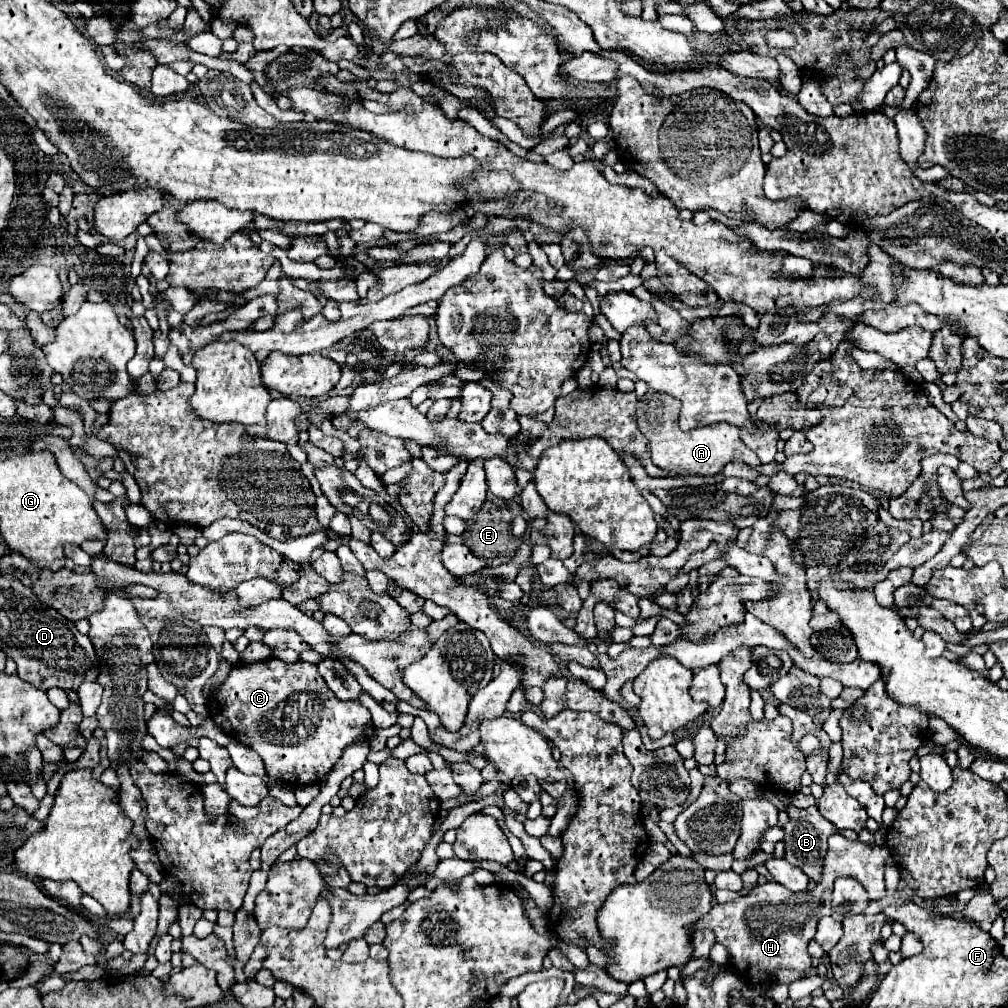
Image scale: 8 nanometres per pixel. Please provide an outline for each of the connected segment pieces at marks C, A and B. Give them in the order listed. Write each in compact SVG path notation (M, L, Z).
M267 658L255 664L235 664L225 682L209 696L207 706L219 728L233 740L253 748L261 756L267 774L287 780L289 786L321 782L333 770L343 750L363 734L365 724L371 720L369 710L359 702L337 700L317 672L317 666L301 660L287 664Z
M647 390L647 394L637 402L637 424L639 430L647 436L649 440L649 450L651 450L651 460L655 466L663 470L671 470L675 474L685 472L685 474L699 474L699 476L713 476L725 468L725 464L733 460L741 460L749 466L759 466L759 458L753 450L749 450L741 438L739 438L739 428L727 422L703 426L697 430L683 432L679 428L678 418L681 402L669 394L653 392Z
M791 806L789 824L785 828L785 858L801 868L811 882L821 880L823 860L827 854L827 838L839 832L829 820L825 820L817 806L799 810Z

